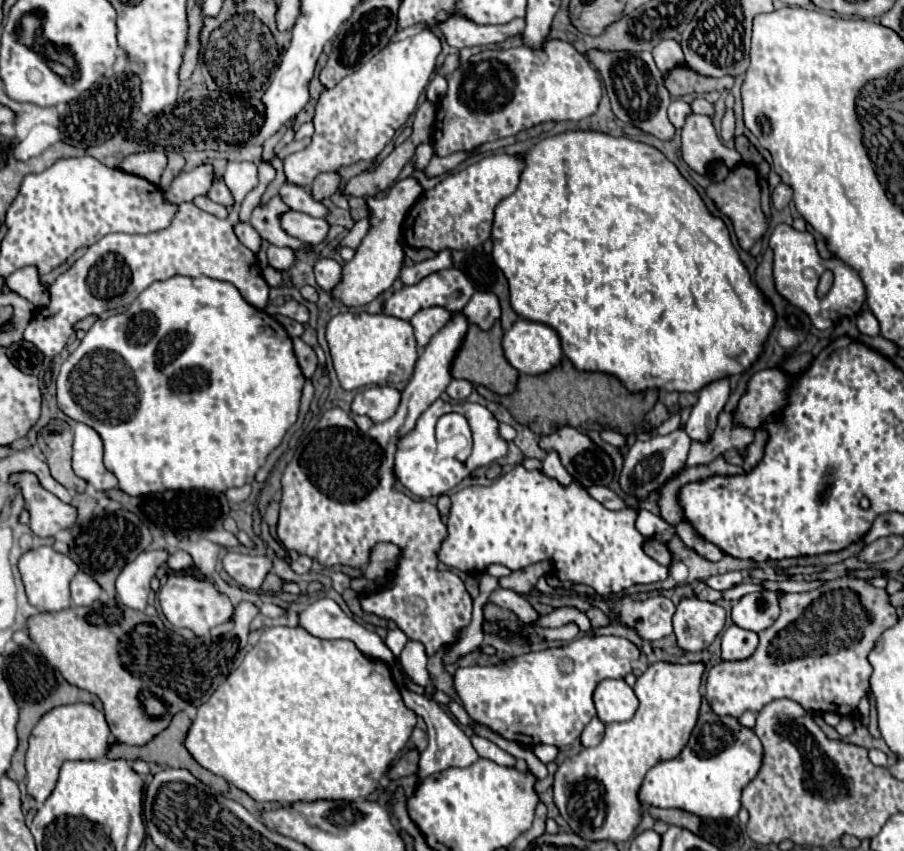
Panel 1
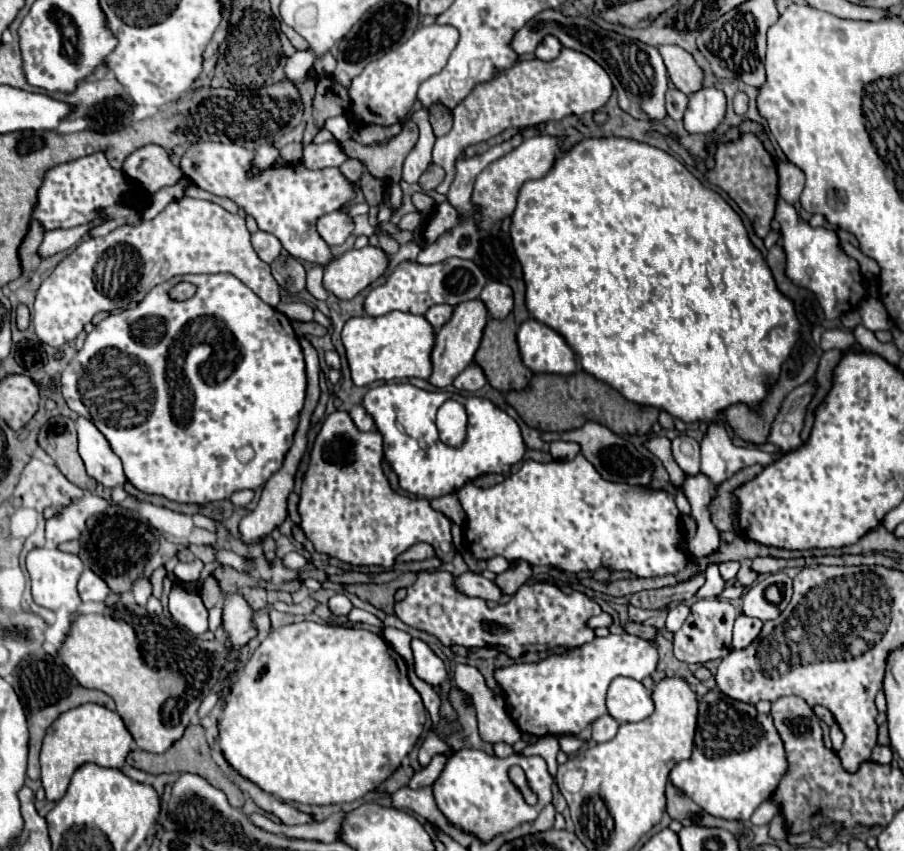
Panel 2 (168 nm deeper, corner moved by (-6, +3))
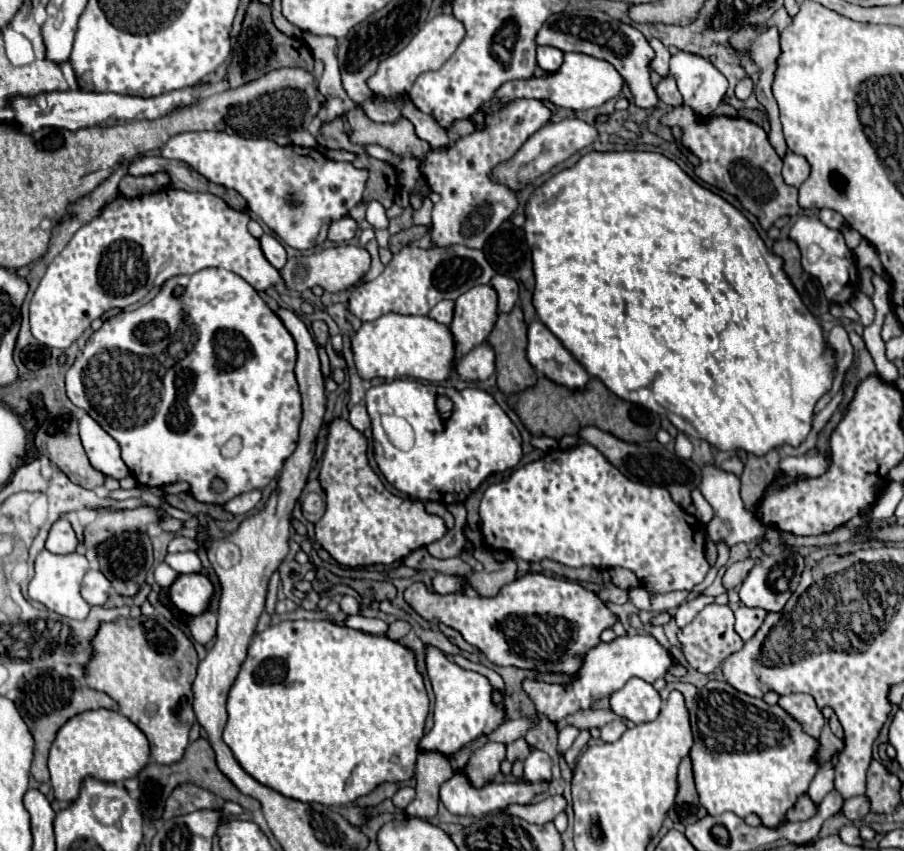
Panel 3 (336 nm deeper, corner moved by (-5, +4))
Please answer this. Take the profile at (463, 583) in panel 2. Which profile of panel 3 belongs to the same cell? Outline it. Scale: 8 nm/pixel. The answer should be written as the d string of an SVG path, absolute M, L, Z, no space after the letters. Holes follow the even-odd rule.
M438 573L438 575L434 577L434 581L432 581L432 587L434 587L436 593L448 595L448 593L460 591L462 587L466 589L468 585L464 585L464 581L456 581L456 577L448 577L448 575L444 575L444 573Z

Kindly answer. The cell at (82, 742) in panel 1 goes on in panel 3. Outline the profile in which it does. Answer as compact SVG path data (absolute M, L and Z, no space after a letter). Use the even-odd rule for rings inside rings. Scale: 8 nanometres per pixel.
M92 709L68 719L50 747L48 769L54 797L60 801L74 801L84 777L96 777L110 783L136 777L148 763L150 749L144 733L122 713L110 709Z

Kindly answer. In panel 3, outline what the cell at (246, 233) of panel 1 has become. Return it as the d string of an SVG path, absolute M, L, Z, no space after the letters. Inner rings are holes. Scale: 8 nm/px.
M264 233L264 235L260 237L260 247L262 247L264 257L266 257L276 269L284 267L284 263L286 263L286 251L284 251L282 243L280 243L274 235Z

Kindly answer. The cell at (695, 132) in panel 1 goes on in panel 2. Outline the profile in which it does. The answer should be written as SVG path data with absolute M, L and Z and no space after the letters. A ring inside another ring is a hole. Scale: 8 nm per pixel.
M711 86L689 96L689 106L685 110L685 130L691 134L709 134L713 132L725 116L725 92Z

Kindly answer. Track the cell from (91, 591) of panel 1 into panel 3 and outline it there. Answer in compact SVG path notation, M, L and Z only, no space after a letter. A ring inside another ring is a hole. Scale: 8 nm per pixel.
M90 569L82 579L82 597L88 605L104 605L108 599L108 593L112 591L110 581L100 573Z

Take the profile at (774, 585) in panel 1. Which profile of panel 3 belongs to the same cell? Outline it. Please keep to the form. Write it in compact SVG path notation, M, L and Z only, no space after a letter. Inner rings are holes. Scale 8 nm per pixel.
M700 595L700 597L692 599L692 601L682 603L682 605L676 609L676 615L674 615L674 619L676 619L678 627L688 625L688 623L690 623L690 621L696 617L696 613L698 613L698 611L702 611L702 609L704 609L708 603L714 603L714 597Z

